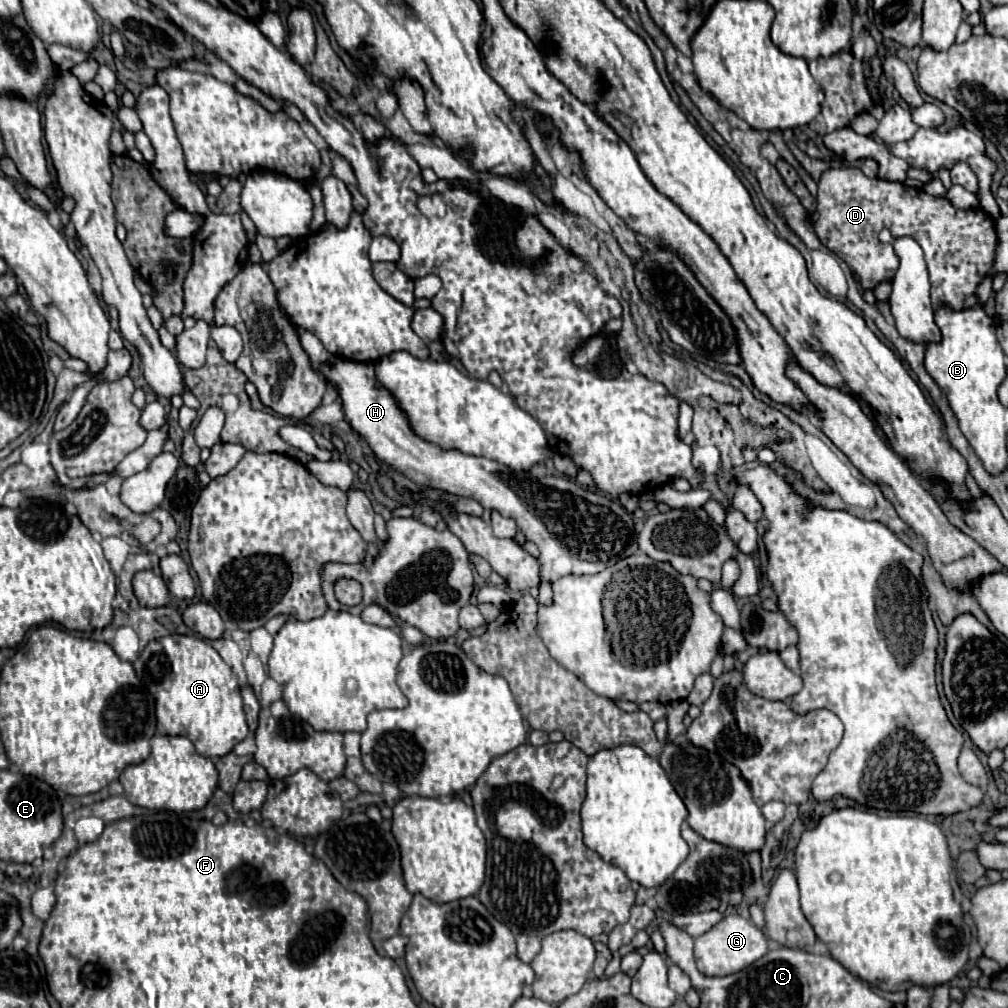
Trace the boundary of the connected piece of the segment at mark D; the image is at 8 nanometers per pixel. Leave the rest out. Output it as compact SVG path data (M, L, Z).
M858 167L824 171L818 181L816 203L818 203L818 219L814 219L814 229L818 239L850 267L850 271L856 275L856 279L862 283L864 289L874 289L880 281L892 281L896 273L896 253L892 245L878 241L878 233L884 227L890 229L894 239L912 237L922 247L930 271L934 309L938 309L942 301L946 301L952 309L960 309L964 305L964 299L976 293L980 281L992 271L996 233L994 233L994 221L990 221L990 217L986 217L982 209L968 209L968 211L956 209L948 199L932 197L924 189L908 187L904 183L884 181L878 177L870 179Z

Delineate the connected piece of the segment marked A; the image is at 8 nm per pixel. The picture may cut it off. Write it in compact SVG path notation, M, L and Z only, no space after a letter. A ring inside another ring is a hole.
M190 635L150 641L134 669L156 699L160 735L186 735L204 757L228 755L248 735L238 677L208 641Z

